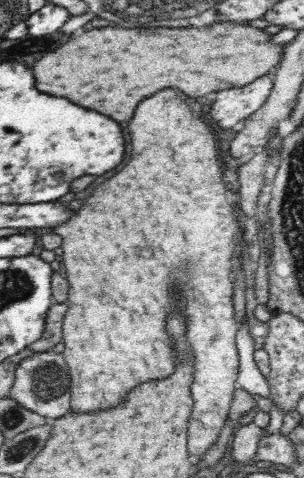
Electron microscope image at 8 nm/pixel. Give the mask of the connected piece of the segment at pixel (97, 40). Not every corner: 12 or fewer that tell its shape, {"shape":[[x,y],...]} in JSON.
{"shape":[[219,22],[91,29],[37,59],[41,93],[115,121],[165,87],[203,97],[287,44]]}

